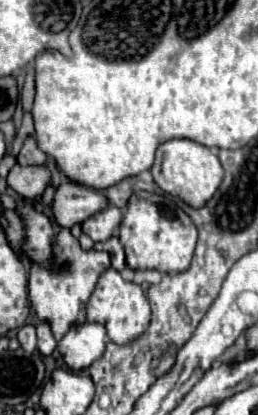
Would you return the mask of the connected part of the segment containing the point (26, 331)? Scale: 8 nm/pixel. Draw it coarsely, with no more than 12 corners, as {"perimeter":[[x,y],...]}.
{"perimeter":[[24,324],[16,338],[26,352],[36,350],[36,326]]}

